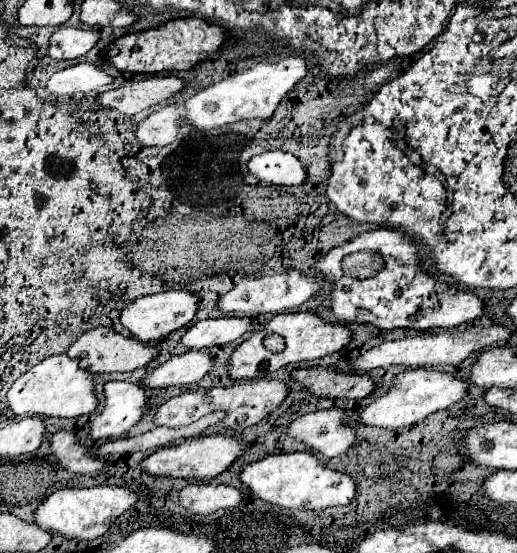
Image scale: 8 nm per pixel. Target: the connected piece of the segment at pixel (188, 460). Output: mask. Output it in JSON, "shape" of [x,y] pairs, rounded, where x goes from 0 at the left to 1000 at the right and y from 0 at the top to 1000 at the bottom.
{"shape":[[[406,785],[360,796],[333,810],[309,810],[282,832],[275,832],[275,850],[286,857],[313,857],[333,864],[379,864],[379,868],[406,868],[429,857],[445,839],[453,839],[464,825],[480,817],[480,803],[456,788],[441,785]]]}

